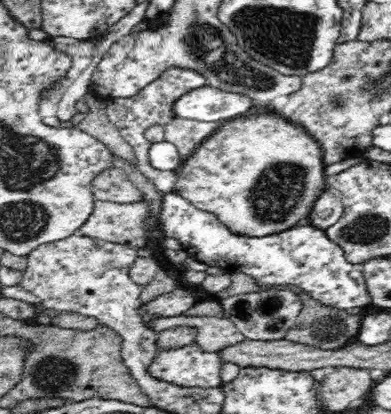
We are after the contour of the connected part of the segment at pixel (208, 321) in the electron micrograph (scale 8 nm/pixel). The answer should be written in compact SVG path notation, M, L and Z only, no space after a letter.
M179 315L153 319L146 318L146 320L150 329L156 333L167 330L167 328L175 328L175 326L194 326L197 329L195 343L214 353L246 339L243 333L238 331L235 323L224 316Z

